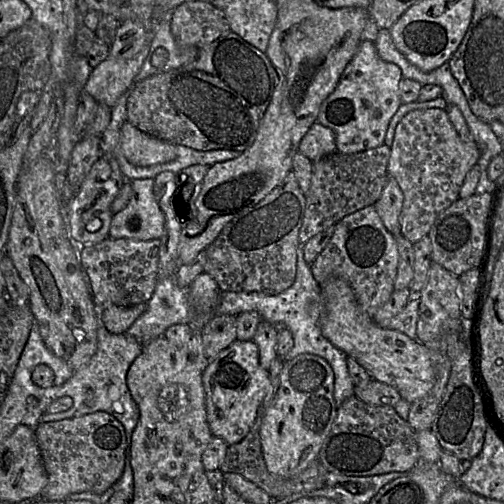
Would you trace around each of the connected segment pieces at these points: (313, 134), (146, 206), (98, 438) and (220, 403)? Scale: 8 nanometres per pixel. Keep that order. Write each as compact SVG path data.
M317 121L304 135L298 148L298 152L313 163L335 151L337 151L335 132Z
M135 179L127 182L131 184L133 194L127 206L113 215L109 237L142 241L160 239L165 230L165 216L153 193L154 179Z
M104 411L82 417L40 422L34 429L48 482L41 497L64 499L71 494L103 494L121 478L128 458L129 437L124 426Z
M253 340L234 341L229 347L221 351L209 363L202 374L202 383L205 390L205 404L207 421L214 437L222 438L228 445L240 442L251 430L256 419L259 406L264 401L270 387L268 370L259 363L259 350Z

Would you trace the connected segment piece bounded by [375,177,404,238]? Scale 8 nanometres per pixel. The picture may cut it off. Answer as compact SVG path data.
M388 179L375 208L386 229L396 238L400 232L399 217L404 195L397 181Z

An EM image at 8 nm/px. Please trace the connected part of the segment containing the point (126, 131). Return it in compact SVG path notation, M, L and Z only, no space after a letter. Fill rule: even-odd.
M128 121L123 124L121 129L120 147L130 163L141 167L171 162L176 158L176 145L150 136Z

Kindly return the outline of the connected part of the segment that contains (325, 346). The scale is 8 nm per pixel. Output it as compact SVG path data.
M300 250L297 261L297 272L294 283L285 291L277 295L268 295L259 292L231 292L222 291L216 307L216 314L236 316L241 312L257 312L271 324L283 323L290 330L294 339L292 349L280 358L284 362L290 361L301 354L315 354L324 358L334 372L334 399L340 407L346 399L354 394L355 384L350 377L345 352L335 347L321 332L320 322L325 312L321 295L321 286L315 281L311 272L311 264L305 262Z

